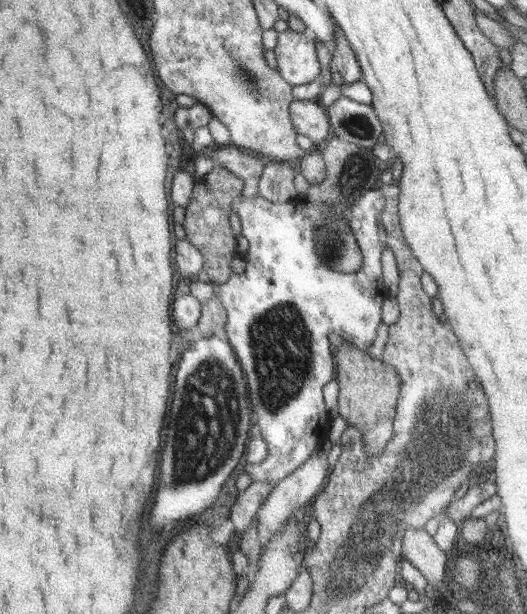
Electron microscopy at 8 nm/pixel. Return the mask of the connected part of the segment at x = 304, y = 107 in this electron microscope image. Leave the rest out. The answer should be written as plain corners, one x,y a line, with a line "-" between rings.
295,99
290,104
290,113
297,133
306,135
313,143
322,145
324,139
330,135
330,123
326,117
326,109
319,102

